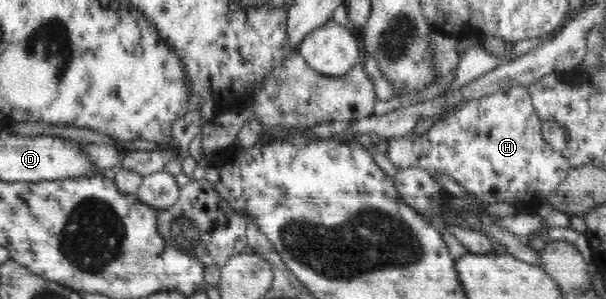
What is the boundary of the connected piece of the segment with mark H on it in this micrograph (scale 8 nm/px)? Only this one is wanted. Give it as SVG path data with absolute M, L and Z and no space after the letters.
M519 83L509 85L505 90L465 101L455 107L453 112L433 122L431 128L423 134L413 130L405 136L390 138L387 154L388 164L394 164L399 169L422 168L435 180L439 180L437 176L447 174L459 186L475 196L477 201L487 205L522 201L535 207L547 203L547 196L567 178L568 172L572 169L563 153L555 151L549 145L549 141L543 139L542 121L533 108L531 93L527 85Z

